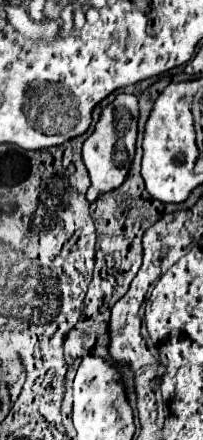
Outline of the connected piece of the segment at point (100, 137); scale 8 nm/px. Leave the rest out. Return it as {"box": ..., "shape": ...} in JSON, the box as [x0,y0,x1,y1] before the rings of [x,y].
{"box":[82,94,140,202],"shape":[[[118,94],[116,100],[112,104],[108,104],[108,108],[104,108],[94,132],[84,142],[82,158],[84,158],[84,164],[86,164],[90,180],[92,180],[88,194],[86,194],[90,202],[98,200],[98,196],[112,192],[124,184],[124,180],[130,172],[130,164],[132,164],[134,154],[136,154],[138,118],[140,118],[138,98],[132,94]]]}

